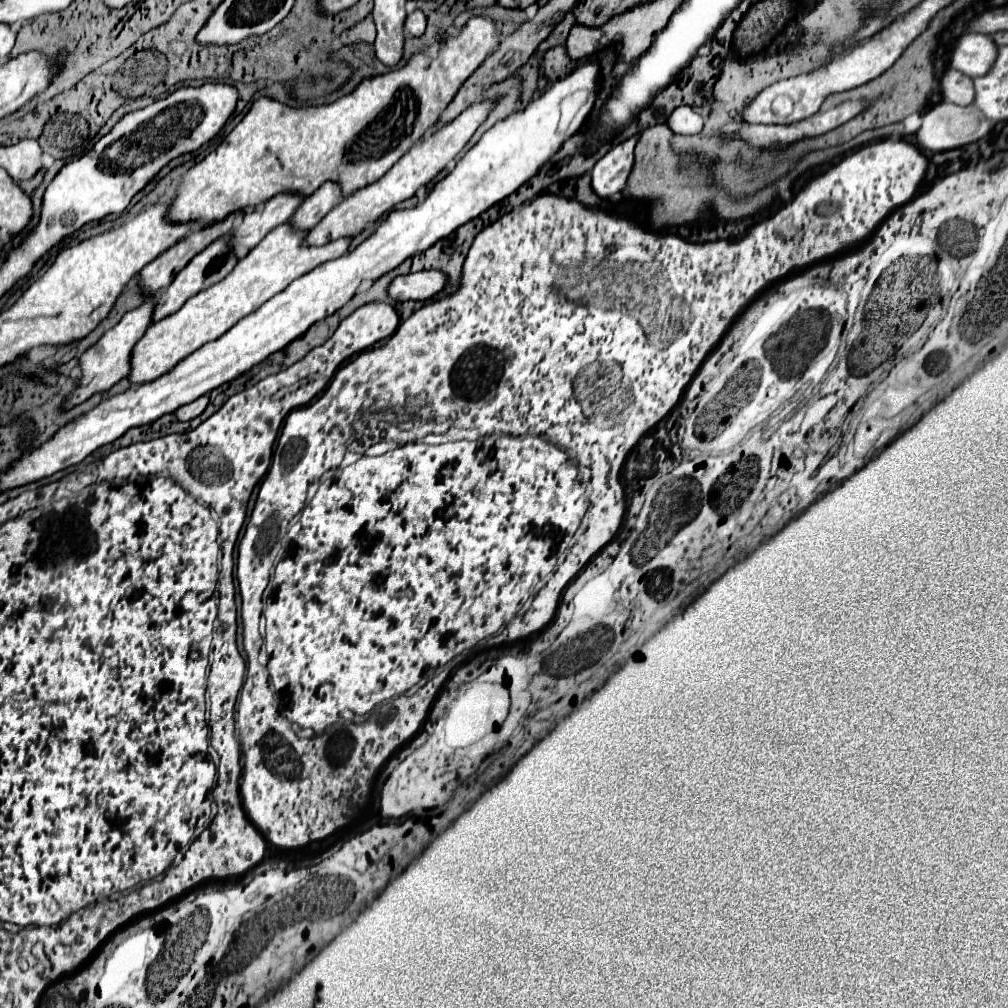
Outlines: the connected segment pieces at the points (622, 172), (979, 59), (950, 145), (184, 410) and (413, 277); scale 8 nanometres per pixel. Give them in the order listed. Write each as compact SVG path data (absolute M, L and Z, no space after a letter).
M641 134L634 135L614 146L591 170L591 188L602 201L625 188L634 164L634 149L640 137Z
M977 32L961 36L951 54L951 66L971 78L985 76L997 60L997 44L993 38Z
M941 102L939 106L923 114L923 124L917 132L917 142L921 148L935 150L935 152L953 150L953 148L959 148L959 146L965 146L983 138L989 132L989 128L991 128L991 122L985 120L983 112L977 106L957 106L957 104Z
M205 394L205 396L201 396L201 398L197 398L195 402L189 402L189 404L181 406L175 414L177 414L177 418L179 418L181 422L187 422L187 420L197 418L197 416L207 408L207 404L209 404L209 394Z
M425 270L399 276L389 286L389 296L397 302L429 300L447 286L447 276L441 270Z

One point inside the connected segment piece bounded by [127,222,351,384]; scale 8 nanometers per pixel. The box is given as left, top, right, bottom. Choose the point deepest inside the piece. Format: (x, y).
(279, 258)

